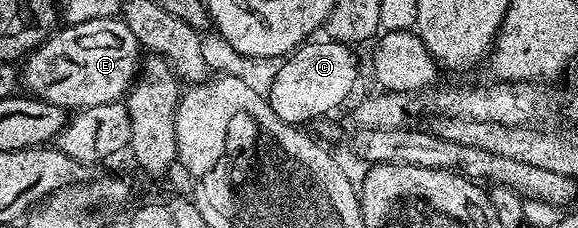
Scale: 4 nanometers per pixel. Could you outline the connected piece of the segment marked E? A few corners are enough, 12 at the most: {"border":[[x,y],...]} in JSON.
{"border":[[122,18],[63,25],[21,63],[36,99],[118,103],[141,66]]}

